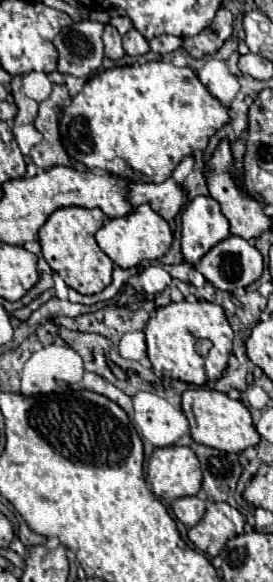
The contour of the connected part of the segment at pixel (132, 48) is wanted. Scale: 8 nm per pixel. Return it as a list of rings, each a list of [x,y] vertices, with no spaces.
[[[130,29],[130,31],[122,37],[122,41],[124,41],[124,49],[126,49],[128,55],[144,55],[144,53],[150,51],[148,41],[146,41],[136,29]]]

